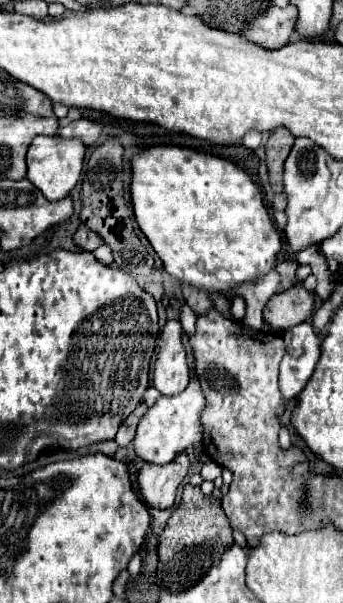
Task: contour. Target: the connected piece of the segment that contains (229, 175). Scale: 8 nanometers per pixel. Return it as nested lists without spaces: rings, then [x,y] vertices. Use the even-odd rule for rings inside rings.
[[[149,147],[133,157],[131,201],[143,235],[151,241],[155,253],[165,265],[165,271],[179,283],[203,291],[227,293],[233,287],[261,281],[277,265],[283,239],[269,217],[263,195],[251,177],[227,159],[199,153],[187,147]]]

